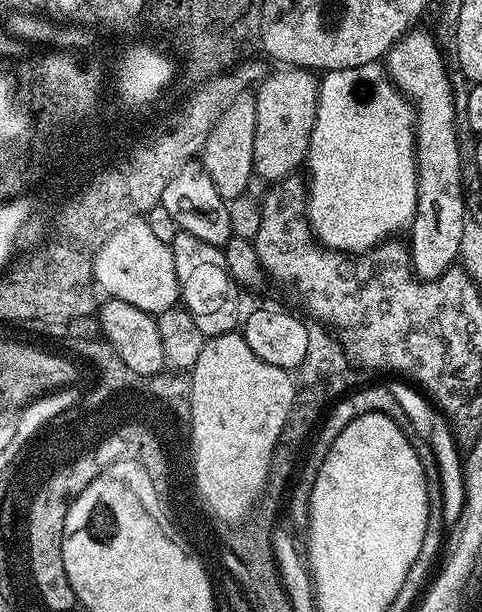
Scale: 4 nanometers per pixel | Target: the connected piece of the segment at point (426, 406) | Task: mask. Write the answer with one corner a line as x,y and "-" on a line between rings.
393,379
389,382
389,393
397,405
398,409
403,413
404,417
407,419
410,427
413,429
412,434
416,437
427,437
435,463
437,465
437,473
439,475
439,485
441,487
441,501
439,500
439,510
443,516
444,526
450,527
455,521
458,520
462,513
462,506
465,503
465,478
464,478
464,468
461,456
459,457
460,450
456,444
455,438
453,438
453,432
449,428
448,420
438,409
429,402
428,398
412,384
405,382
401,379

